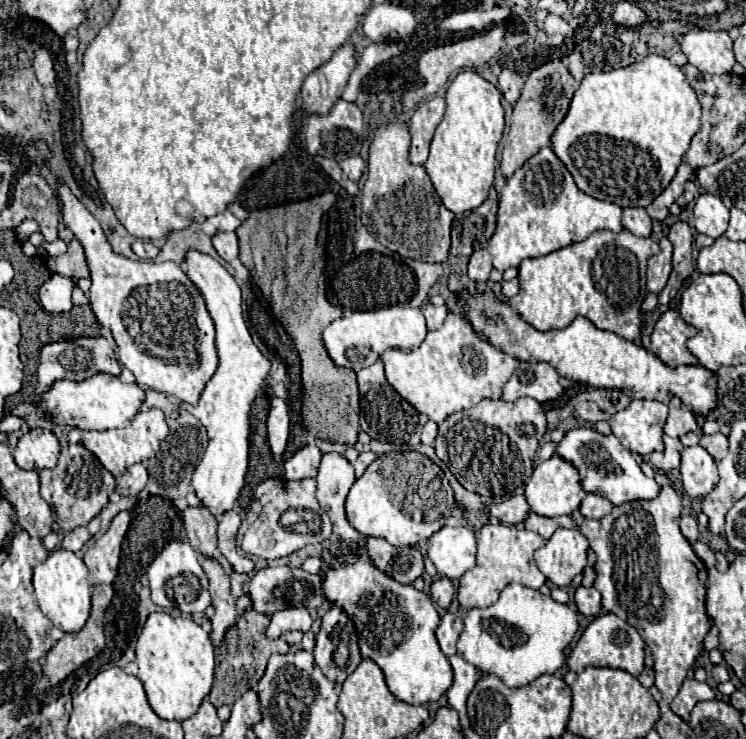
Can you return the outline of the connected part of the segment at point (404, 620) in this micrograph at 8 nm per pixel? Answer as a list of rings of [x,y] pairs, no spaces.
[[[325,453],[317,475],[317,501],[333,523],[333,533],[339,537],[337,555],[343,557],[341,565],[329,565],[325,569],[325,599],[339,605],[343,613],[351,617],[361,655],[381,667],[387,687],[397,699],[409,705],[437,701],[453,683],[449,659],[435,641],[435,629],[439,627],[441,617],[427,593],[387,577],[387,573],[375,569],[375,563],[363,553],[363,535],[355,531],[345,517],[345,497],[353,483],[355,475],[349,461],[337,453]]]

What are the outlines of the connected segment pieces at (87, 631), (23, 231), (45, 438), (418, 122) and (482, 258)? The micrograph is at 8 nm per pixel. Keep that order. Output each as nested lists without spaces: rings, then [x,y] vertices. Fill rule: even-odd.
[[[95,585],[93,587],[93,607],[91,607],[91,615],[85,623],[85,627],[79,633],[65,633],[63,639],[59,639],[51,651],[45,657],[45,665],[43,665],[43,673],[47,675],[51,685],[61,683],[65,677],[69,677],[73,671],[77,671],[85,661],[97,657],[103,649],[105,649],[105,633],[103,633],[103,615],[107,605],[113,599],[113,587],[111,585]]]
[[[27,219],[27,221],[23,221],[15,231],[17,231],[17,235],[19,235],[21,241],[27,241],[27,237],[29,237],[31,233],[39,231],[39,223],[37,223],[35,219]]]
[[[31,429],[19,439],[13,457],[25,471],[55,467],[59,459],[59,441],[49,429]]]
[[[433,97],[417,107],[409,121],[409,131],[411,131],[411,153],[409,161],[413,165],[425,165],[427,155],[429,155],[429,143],[433,139],[433,133],[445,113],[445,99],[443,97]]]
[[[477,249],[471,255],[469,261],[469,279],[473,283],[485,283],[489,281],[489,273],[491,273],[493,265],[491,265],[491,255],[487,249]]]

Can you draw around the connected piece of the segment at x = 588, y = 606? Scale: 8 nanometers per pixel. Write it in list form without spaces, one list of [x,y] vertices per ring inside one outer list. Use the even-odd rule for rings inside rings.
[[[579,587],[575,591],[577,609],[583,615],[599,615],[601,611],[601,593],[593,587]]]

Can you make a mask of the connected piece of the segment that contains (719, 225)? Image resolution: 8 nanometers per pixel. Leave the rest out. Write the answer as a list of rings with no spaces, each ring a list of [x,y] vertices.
[[[703,193],[697,199],[693,215],[695,215],[695,221],[693,221],[695,229],[713,239],[721,237],[729,225],[729,209],[723,205],[721,199],[709,193]]]

